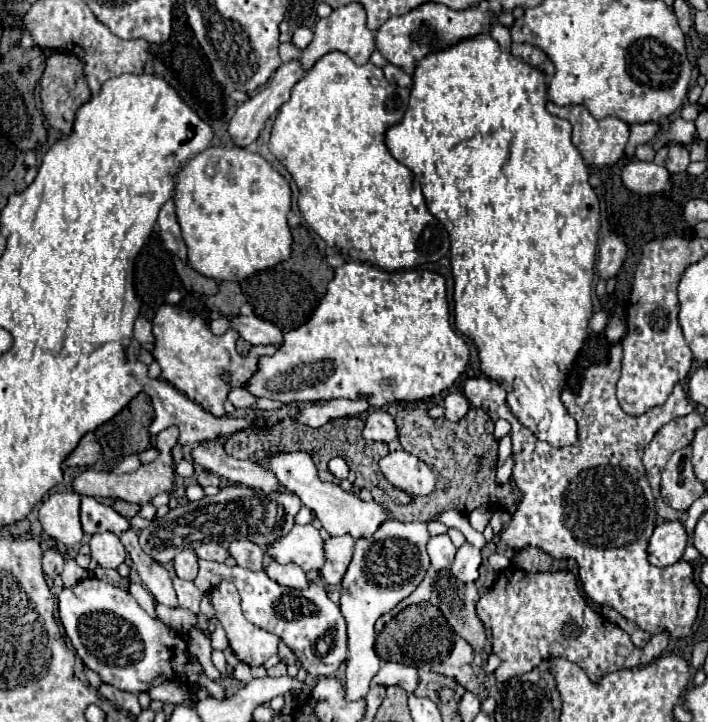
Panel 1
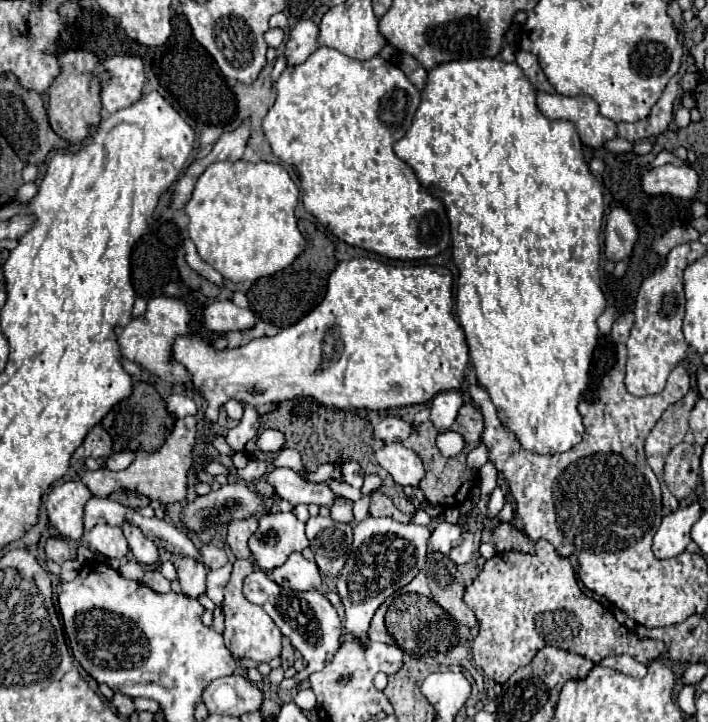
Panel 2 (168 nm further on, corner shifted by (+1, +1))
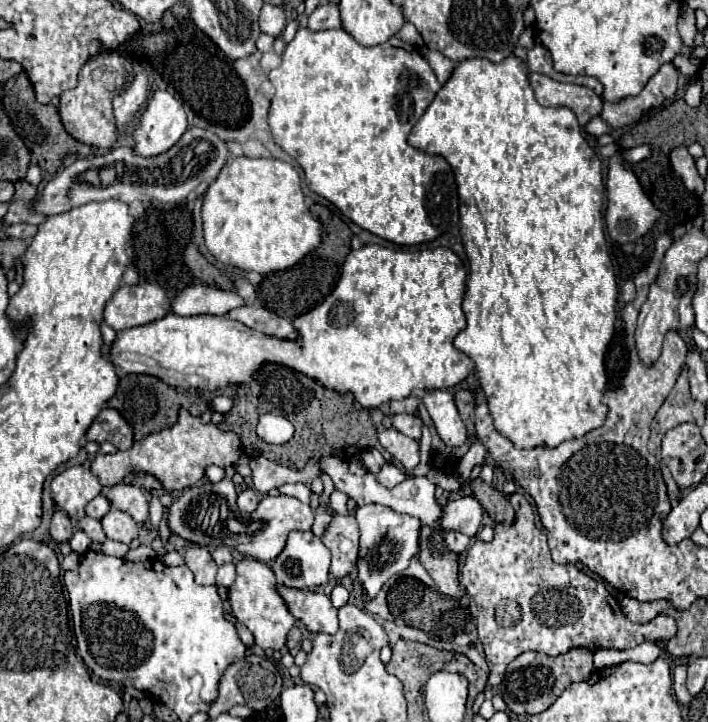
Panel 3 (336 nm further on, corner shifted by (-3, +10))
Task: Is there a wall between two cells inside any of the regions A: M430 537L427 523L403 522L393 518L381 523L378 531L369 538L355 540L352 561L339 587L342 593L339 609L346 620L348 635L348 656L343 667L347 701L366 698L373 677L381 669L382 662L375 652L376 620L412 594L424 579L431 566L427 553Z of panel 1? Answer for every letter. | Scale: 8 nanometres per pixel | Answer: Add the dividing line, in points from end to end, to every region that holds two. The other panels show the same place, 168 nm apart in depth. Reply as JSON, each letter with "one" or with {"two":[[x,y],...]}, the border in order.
{"A":"one"}

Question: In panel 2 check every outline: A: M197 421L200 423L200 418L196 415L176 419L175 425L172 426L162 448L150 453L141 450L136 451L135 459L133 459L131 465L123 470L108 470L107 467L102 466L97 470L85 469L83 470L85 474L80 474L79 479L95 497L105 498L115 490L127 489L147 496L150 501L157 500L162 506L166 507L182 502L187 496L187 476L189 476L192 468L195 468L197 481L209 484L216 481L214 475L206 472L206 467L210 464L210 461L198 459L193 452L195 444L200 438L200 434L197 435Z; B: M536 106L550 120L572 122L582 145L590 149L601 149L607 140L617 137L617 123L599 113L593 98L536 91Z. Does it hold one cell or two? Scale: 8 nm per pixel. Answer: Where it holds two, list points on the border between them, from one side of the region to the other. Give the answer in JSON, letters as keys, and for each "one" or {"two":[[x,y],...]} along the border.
{"A":"one","B":"one"}

